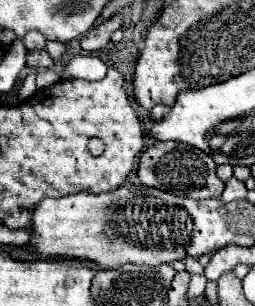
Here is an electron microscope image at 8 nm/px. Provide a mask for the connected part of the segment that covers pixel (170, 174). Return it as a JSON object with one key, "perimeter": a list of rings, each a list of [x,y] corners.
{"perimeter":[[[161,141],[143,151],[139,159],[139,179],[143,185],[157,187],[171,195],[181,195],[189,199],[221,197],[225,187],[223,181],[215,175],[215,161],[209,155],[199,153],[199,149],[191,149],[189,145],[177,141]]]}

